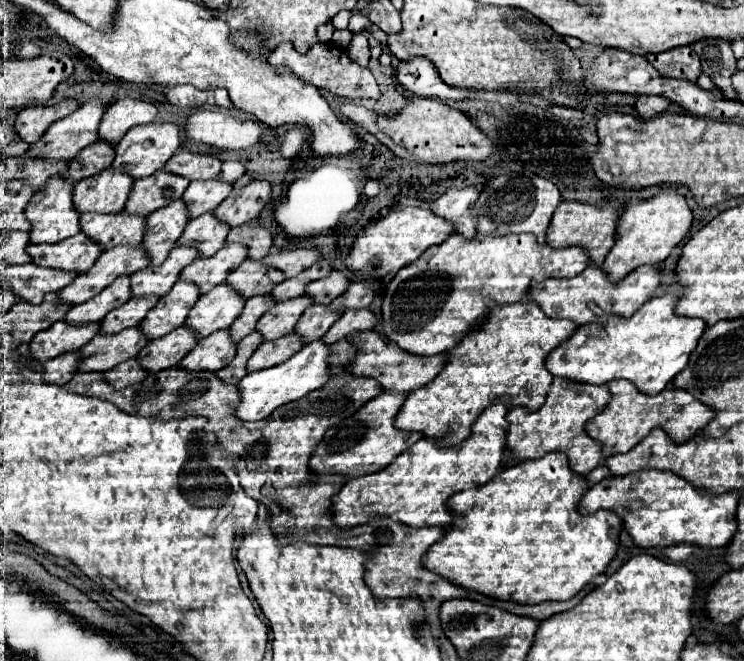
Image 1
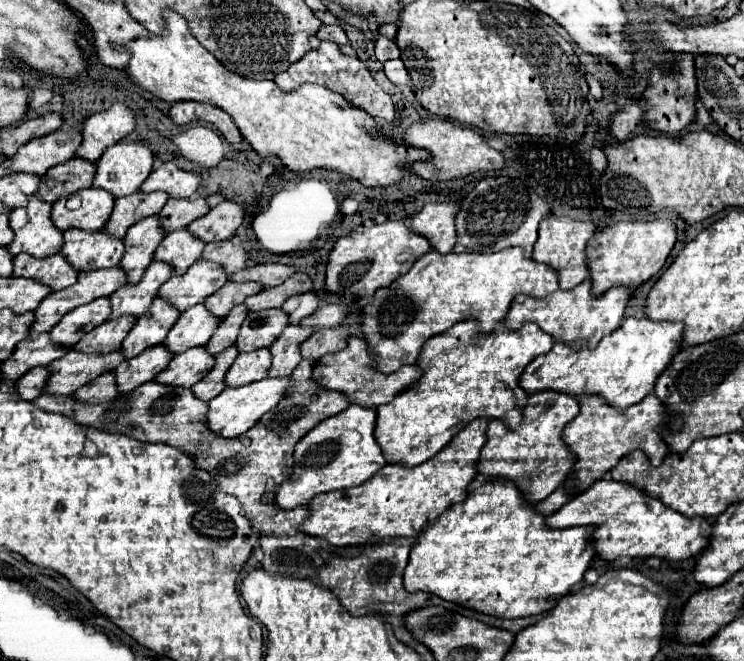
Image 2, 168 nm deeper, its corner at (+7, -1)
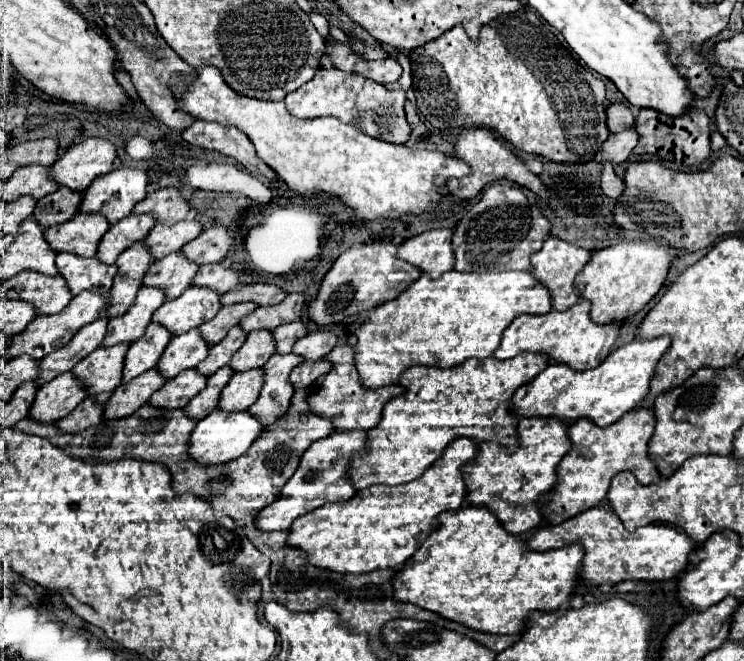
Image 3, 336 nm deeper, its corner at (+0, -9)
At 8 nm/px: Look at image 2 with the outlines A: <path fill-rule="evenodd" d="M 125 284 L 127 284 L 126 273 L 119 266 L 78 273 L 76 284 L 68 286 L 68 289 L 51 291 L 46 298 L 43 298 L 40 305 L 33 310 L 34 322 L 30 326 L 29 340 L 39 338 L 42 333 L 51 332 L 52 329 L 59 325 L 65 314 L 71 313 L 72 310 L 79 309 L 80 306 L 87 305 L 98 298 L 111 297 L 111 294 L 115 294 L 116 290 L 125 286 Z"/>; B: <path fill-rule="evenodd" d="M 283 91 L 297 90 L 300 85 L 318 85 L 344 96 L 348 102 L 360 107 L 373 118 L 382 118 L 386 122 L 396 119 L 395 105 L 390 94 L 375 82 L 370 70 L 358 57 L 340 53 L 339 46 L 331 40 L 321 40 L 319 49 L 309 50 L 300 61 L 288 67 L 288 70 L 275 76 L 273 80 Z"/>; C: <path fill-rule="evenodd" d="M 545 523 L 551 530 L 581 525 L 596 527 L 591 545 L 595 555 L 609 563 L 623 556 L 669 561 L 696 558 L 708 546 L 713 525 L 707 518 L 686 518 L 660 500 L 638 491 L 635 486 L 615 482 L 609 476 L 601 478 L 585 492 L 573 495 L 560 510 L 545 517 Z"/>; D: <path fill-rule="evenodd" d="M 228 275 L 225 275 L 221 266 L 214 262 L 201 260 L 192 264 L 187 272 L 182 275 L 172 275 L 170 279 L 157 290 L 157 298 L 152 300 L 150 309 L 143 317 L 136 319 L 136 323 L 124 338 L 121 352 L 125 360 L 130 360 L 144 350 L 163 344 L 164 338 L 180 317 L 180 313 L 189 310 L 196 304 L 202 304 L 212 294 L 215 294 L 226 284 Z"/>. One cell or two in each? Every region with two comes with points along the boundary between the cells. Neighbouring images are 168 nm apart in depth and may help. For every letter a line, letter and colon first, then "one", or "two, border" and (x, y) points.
A: one
B: one
C: one
D: two, border (157, 297), (162, 297), (180, 312)

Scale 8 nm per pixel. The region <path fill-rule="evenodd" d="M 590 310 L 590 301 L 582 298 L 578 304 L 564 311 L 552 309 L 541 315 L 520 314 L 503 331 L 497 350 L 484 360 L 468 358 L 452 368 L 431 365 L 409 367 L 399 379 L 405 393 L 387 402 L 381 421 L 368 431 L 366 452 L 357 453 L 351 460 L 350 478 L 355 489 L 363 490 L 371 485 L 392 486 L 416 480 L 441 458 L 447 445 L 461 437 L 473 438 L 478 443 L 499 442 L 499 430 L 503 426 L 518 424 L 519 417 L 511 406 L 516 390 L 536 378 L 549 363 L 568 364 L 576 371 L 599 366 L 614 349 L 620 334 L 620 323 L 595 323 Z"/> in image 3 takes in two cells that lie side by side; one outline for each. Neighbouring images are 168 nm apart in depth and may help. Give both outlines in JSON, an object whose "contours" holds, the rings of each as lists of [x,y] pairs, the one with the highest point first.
{"contours":[[[[582,298],[578,304],[564,311],[552,309],[541,315],[520,314],[503,331],[500,345],[492,356],[507,360],[524,352],[540,352],[549,356],[550,363],[568,364],[576,371],[595,368],[614,349],[620,334],[620,323],[595,323],[590,310],[590,301]]],[[[524,352],[507,360],[498,360],[492,355],[484,360],[468,358],[452,368],[431,365],[409,367],[399,379],[405,393],[387,402],[381,421],[368,431],[366,452],[357,453],[351,460],[350,478],[355,489],[363,490],[371,485],[392,486],[416,480],[441,458],[447,445],[461,437],[473,438],[478,443],[499,442],[499,430],[503,426],[518,424],[519,417],[511,406],[516,390],[536,378],[549,363],[549,356],[545,353]]]]}

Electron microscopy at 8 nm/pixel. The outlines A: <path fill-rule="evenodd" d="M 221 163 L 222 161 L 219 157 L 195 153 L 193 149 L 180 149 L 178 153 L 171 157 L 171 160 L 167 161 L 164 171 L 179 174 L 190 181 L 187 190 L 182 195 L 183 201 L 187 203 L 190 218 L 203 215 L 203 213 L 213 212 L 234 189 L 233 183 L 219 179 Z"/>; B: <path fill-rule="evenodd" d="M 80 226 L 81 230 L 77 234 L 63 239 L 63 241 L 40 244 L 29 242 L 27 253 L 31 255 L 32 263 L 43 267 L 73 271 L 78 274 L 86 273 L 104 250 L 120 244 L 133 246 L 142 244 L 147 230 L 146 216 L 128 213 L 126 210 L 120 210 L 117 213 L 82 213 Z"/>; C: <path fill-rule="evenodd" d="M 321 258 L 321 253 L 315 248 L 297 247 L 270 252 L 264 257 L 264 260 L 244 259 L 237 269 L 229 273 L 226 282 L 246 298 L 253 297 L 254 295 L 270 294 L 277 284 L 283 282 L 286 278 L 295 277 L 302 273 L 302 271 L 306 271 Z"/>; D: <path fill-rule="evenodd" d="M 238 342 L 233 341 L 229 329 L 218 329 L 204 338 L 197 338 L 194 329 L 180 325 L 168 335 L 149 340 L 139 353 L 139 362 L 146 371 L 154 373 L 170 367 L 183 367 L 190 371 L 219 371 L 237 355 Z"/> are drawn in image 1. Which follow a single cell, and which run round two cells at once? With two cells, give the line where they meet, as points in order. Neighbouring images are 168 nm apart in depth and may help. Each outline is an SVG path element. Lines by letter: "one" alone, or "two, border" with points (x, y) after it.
A: two, border (218, 178), (195, 179), (190, 182)
B: two, border (81, 230), (91, 236), (104, 249)
C: two, border (264, 260), (267, 265), (279, 268), (286, 277)
D: two, border (199, 338), (188, 352), (178, 365)

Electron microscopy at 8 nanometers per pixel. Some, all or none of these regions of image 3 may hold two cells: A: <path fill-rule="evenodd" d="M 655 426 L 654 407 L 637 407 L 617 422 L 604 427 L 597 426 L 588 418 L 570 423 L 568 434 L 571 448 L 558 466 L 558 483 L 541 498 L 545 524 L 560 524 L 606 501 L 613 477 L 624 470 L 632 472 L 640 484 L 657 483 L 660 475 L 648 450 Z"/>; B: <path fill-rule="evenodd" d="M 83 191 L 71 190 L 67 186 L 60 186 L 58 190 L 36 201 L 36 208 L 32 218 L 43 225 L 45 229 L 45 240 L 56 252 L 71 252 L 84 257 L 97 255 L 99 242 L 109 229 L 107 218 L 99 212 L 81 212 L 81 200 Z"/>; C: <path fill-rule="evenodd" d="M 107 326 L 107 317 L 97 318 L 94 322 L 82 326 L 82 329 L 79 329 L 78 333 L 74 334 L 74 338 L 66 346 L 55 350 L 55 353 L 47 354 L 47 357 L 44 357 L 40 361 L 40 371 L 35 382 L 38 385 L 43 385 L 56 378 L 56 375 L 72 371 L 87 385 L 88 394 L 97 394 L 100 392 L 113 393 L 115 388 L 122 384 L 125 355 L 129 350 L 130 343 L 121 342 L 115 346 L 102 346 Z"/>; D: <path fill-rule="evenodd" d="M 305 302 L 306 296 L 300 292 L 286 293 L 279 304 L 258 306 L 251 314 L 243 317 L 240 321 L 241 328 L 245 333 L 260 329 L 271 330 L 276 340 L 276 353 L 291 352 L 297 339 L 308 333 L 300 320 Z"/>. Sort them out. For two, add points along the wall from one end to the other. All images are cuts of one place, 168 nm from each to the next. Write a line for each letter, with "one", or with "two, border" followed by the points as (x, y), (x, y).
A: one
B: two, border (78, 210), (69, 220), (50, 225), (46, 228)
C: two, border (101, 345), (83, 357), (72, 370)
D: two, border (299, 319), (287, 321), (271, 330)

